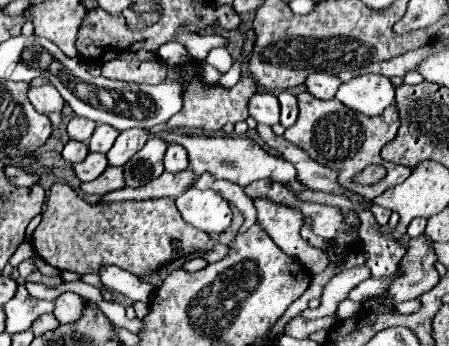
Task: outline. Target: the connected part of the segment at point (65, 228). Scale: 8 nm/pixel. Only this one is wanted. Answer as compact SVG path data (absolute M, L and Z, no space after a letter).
M61 182L51 186L45 216L31 238L37 256L59 270L87 274L97 272L105 264L113 264L139 278L179 256L207 250L207 242L209 234L189 226L179 216L173 198L89 204Z

